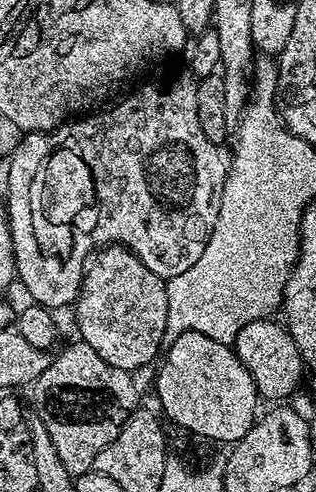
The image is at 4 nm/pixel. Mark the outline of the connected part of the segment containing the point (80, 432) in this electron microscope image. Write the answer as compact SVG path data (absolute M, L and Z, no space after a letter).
M75 339L72 345L65 346L59 354L56 352L52 356L49 367L45 367L43 374L33 383L34 412L41 423L45 423L45 431L49 431L49 439L53 439L53 447L57 447L61 463L65 463L65 471L72 475L92 472L97 455L101 455L101 451L105 451L105 447L109 447L109 443L117 439L117 431L121 431L129 415L140 404L139 393L135 390L135 381L131 377L134 376L128 370L105 363L105 359L101 359L101 355L93 351L93 347L89 347L82 339Z

